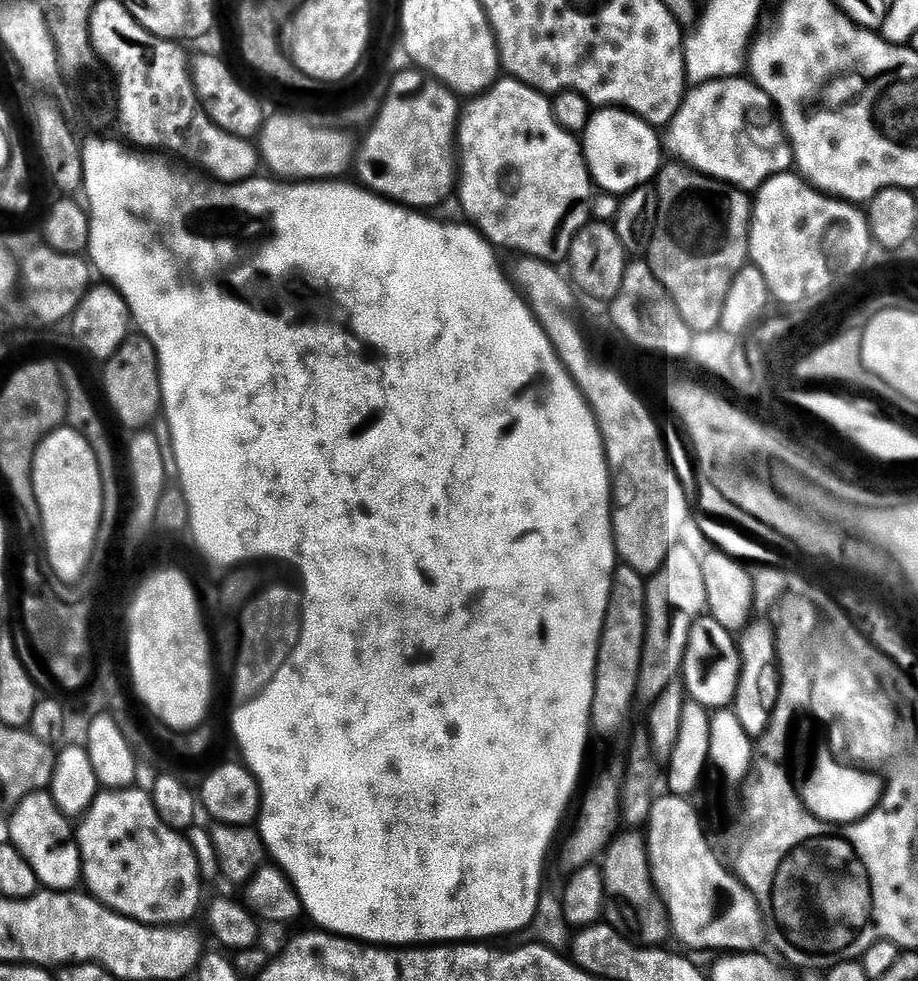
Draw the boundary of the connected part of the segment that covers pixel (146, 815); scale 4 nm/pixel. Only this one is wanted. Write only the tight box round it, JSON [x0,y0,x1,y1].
[74,786,205,926]

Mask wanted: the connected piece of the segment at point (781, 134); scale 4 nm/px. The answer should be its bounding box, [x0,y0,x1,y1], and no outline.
[666,75,794,190]

